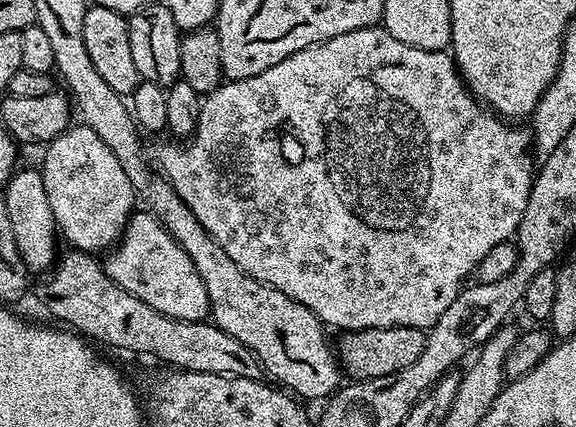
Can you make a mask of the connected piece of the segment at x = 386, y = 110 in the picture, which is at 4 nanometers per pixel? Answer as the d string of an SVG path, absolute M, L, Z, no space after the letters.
M373 27L358 31L346 31L346 35L334 35L334 39L326 39L316 45L306 47L302 51L294 51L294 55L282 59L282 63L274 63L274 67L266 67L266 71L262 71L250 79L225 80L214 92L203 98L200 117L196 120L196 129L187 144L172 143L176 145L162 146L156 153L156 161L154 157L154 165L163 177L172 184L174 191L178 191L182 203L186 203L186 207L190 207L190 211L194 211L194 219L198 219L198 223L202 223L202 227L206 227L206 231L218 243L218 247L222 247L222 251L226 251L226 255L230 255L230 259L234 259L234 263L238 263L238 267L242 267L242 271L246 271L246 275L282 291L282 295L290 295L290 299L306 306L319 321L324 322L325 326L332 328L333 325L334 328L340 329L339 331L385 329L386 327L414 327L427 331L438 319L438 315L442 315L442 311L446 311L446 307L450 307L450 303L454 303L454 299L460 294L461 289L465 288L466 282L475 274L478 263L482 263L482 259L486 259L486 254L492 248L498 247L498 243L512 241L515 238L516 229L520 226L520 220L526 211L526 203L530 199L534 176L534 153L530 148L529 130L527 128L519 129L516 125L519 124L509 123L472 96L472 92L464 83L464 78L460 76L460 70L457 69L455 61L452 60L451 52L426 51L418 47L410 47L406 43L402 43L402 39L394 39L394 35L387 33L383 27Z

